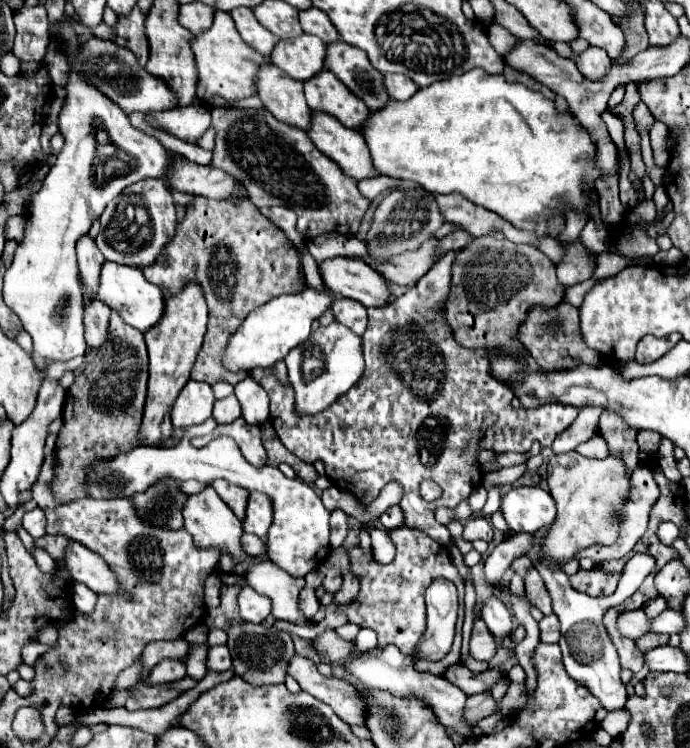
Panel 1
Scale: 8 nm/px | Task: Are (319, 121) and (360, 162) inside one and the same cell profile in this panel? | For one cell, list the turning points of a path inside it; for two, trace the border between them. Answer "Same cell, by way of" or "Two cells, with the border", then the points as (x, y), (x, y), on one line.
Same cell, by way of (345, 138)

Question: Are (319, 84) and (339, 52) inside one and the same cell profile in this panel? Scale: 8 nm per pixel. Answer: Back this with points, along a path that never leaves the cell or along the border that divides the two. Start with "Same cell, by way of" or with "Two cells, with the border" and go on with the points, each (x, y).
Two cells, with the border (325, 68), (336, 75), (354, 95), (364, 100), (364, 103), (371, 110)

